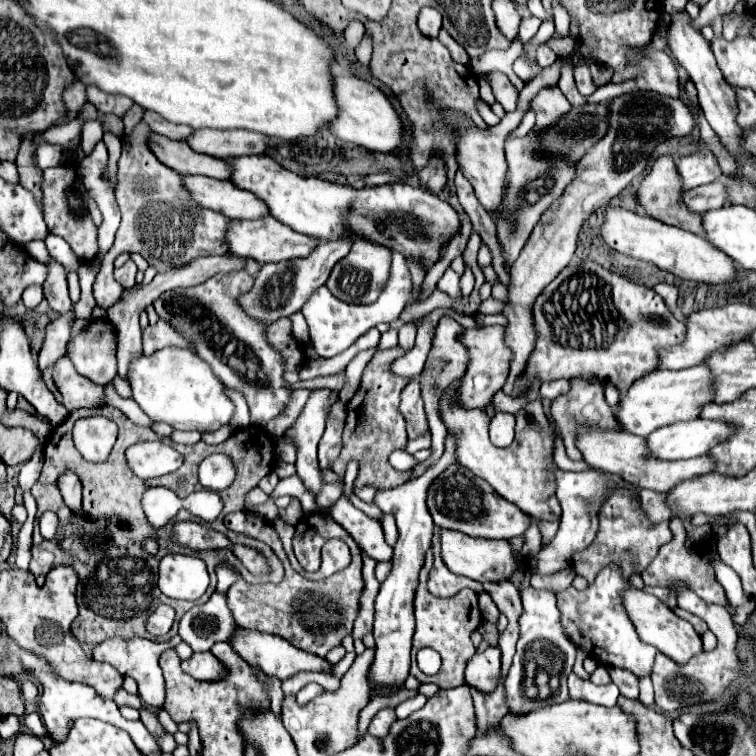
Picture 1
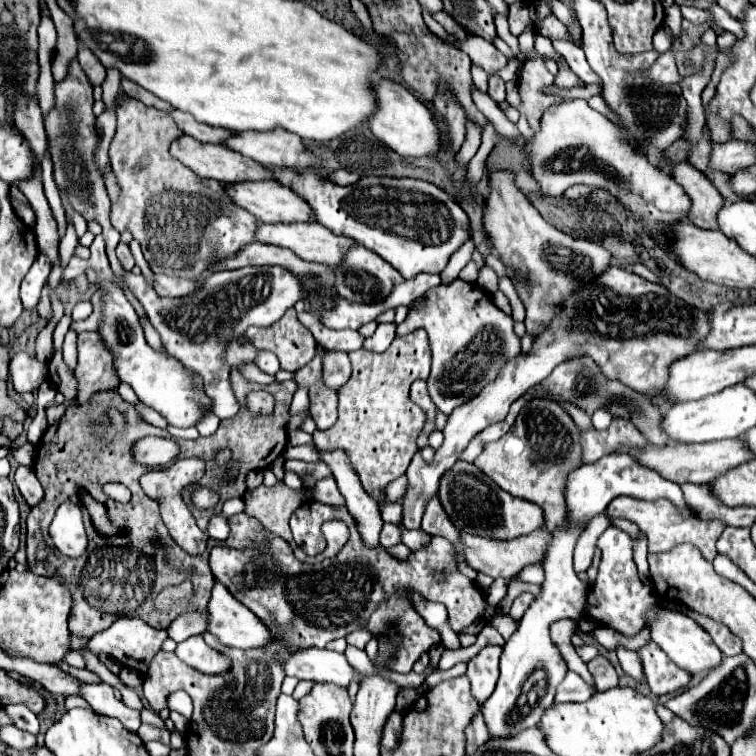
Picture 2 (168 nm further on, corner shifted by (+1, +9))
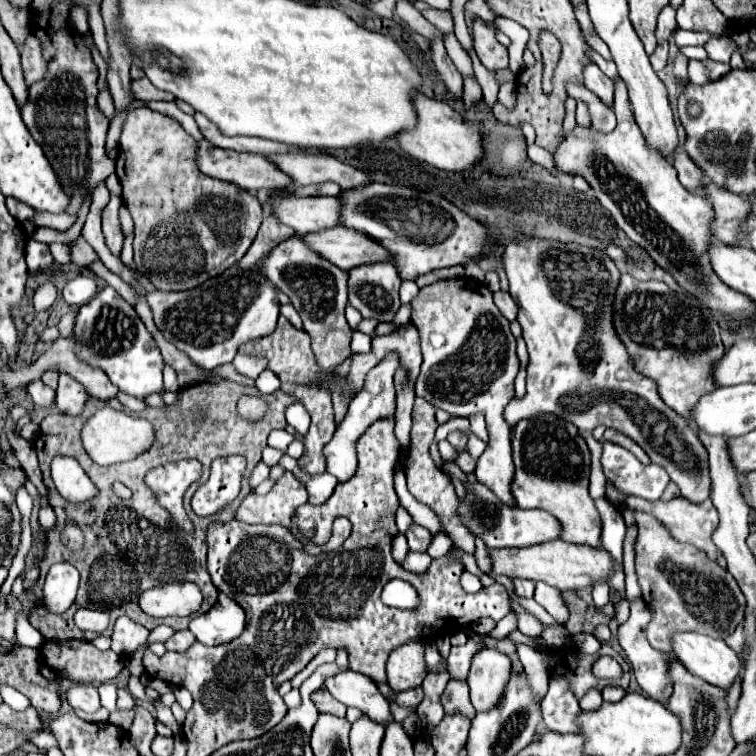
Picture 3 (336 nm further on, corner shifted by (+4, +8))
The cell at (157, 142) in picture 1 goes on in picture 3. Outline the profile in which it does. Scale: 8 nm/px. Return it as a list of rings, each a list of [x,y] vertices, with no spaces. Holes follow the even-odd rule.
[[[200,140],[196,142],[196,166],[202,174],[224,180],[224,182],[232,182],[236,186],[240,186],[242,190],[286,190],[290,186],[292,180],[288,180],[288,176],[284,176],[284,172],[280,172],[278,168],[274,168],[274,164],[268,164],[268,160],[262,154],[240,154],[234,150],[220,150],[214,144],[208,144],[208,140]]]

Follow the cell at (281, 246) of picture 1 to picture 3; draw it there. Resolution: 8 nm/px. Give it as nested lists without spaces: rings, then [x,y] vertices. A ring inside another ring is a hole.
[[[334,226],[322,232],[304,234],[300,238],[310,250],[342,270],[352,270],[354,266],[370,262],[392,262],[390,252],[386,252],[380,244],[352,228]]]

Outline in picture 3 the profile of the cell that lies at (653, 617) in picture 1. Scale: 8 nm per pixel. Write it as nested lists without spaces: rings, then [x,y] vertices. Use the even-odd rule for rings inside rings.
[[[680,632],[680,634],[672,636],[672,658],[678,660],[680,664],[684,664],[684,668],[690,674],[694,674],[718,688],[728,688],[728,684],[732,684],[732,680],[736,678],[736,674],[742,668],[738,654],[732,648],[728,648],[728,644],[724,640],[710,638],[710,636],[698,634],[698,632]]]

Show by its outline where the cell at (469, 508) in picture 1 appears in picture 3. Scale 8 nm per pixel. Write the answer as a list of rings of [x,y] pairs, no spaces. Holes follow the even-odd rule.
[[[466,474],[470,488],[466,490],[464,500],[458,502],[458,516],[462,524],[478,538],[484,540],[488,548],[514,548],[514,546],[532,546],[542,544],[544,540],[556,540],[560,536],[560,524],[556,518],[544,510],[522,510],[510,504],[504,504],[488,486],[476,480],[476,474]]]

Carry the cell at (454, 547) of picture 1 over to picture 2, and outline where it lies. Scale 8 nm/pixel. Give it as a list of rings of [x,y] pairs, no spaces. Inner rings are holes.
[[[539,529],[527,537],[517,537],[511,541],[497,541],[497,539],[463,533],[463,539],[465,539],[465,559],[475,571],[481,571],[493,579],[497,579],[497,577],[513,579],[527,565],[543,563],[543,551],[547,551],[547,539],[551,539],[551,533],[547,529]]]

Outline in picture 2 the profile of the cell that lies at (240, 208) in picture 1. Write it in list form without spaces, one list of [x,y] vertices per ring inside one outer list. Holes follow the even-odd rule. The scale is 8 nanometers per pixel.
[[[245,181],[225,187],[231,201],[245,207],[261,223],[311,223],[311,207],[279,181]]]

